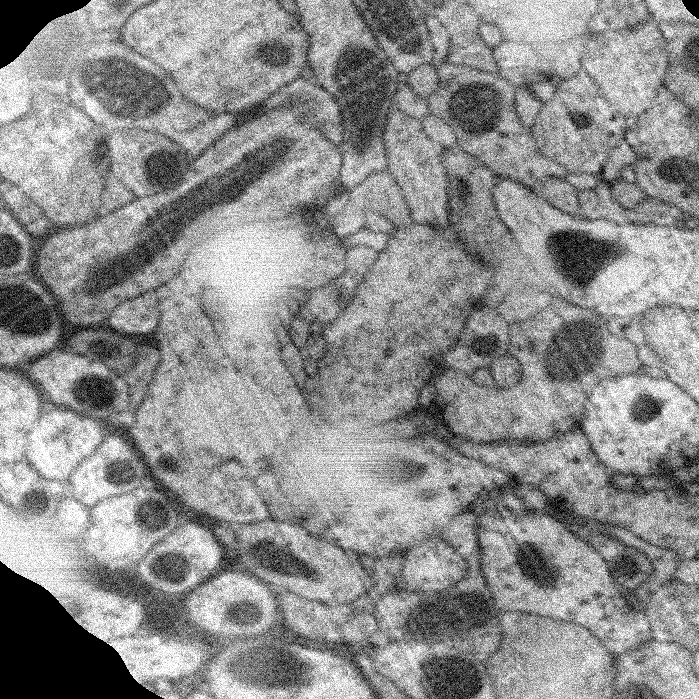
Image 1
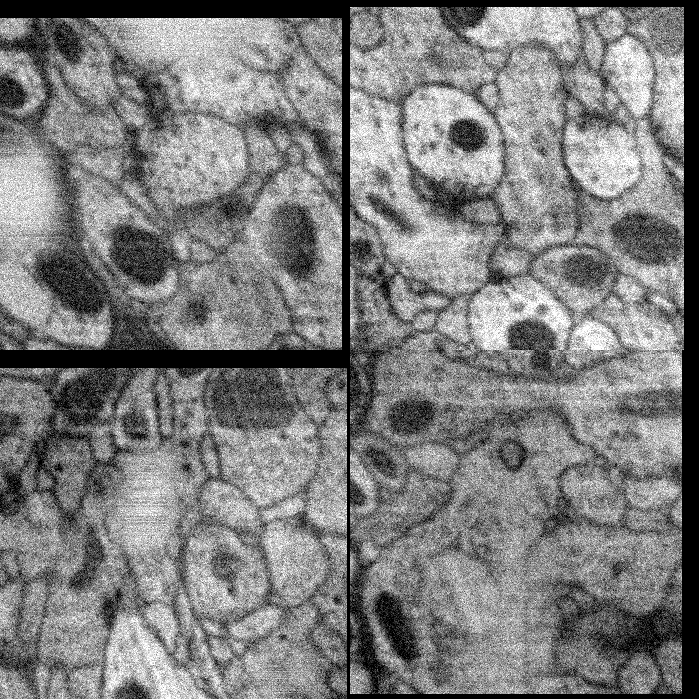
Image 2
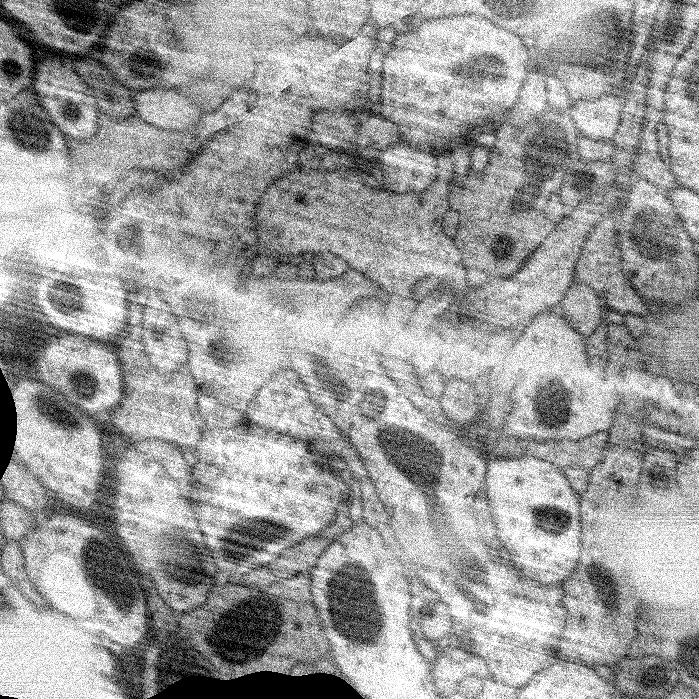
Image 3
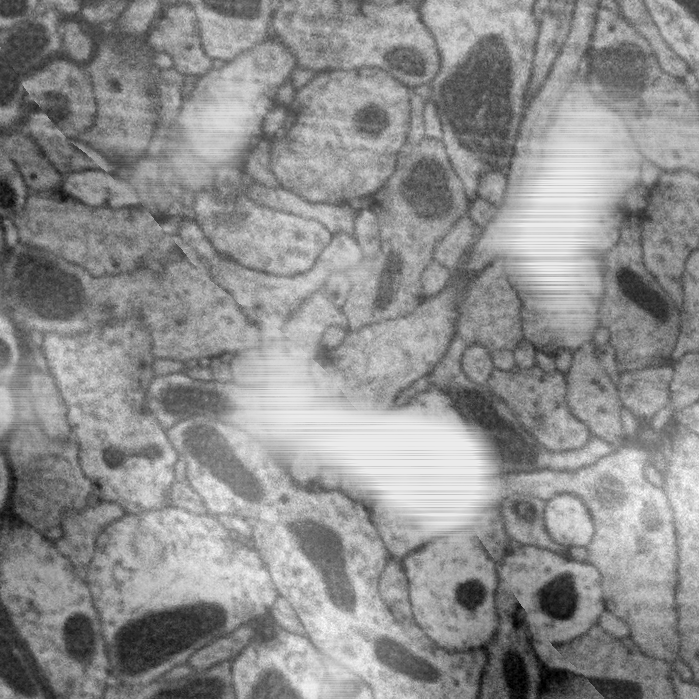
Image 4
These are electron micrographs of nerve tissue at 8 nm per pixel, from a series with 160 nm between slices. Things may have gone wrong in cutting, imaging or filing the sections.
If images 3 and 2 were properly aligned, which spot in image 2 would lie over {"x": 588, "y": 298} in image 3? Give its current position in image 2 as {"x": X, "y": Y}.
{"x": 159, "y": 621}

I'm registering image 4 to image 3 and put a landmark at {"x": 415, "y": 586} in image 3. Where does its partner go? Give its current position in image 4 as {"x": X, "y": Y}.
{"x": 331, "y": 670}

